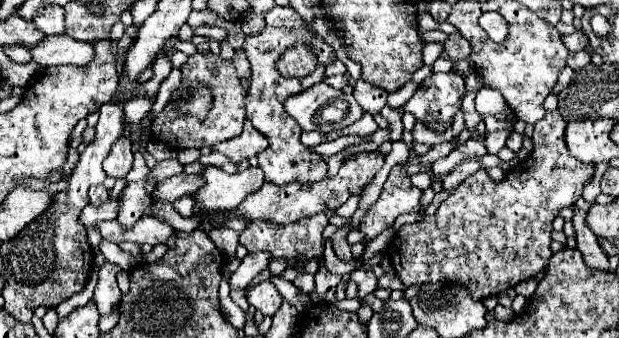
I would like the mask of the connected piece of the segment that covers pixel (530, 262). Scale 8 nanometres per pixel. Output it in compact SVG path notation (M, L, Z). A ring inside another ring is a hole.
M559 111L547 113L541 121L534 124L532 139L535 143L537 155L531 155L519 167L511 169L505 177L505 181L495 183L487 177L485 169L481 173L475 173L465 183L461 183L437 209L435 215L425 215L423 221L413 225L403 225L387 253L393 255L393 267L401 281L411 285L423 285L427 281L447 279L463 283L467 289L473 289L477 297L487 299L495 297L501 291L507 291L509 287L515 287L521 281L527 281L535 277L539 271L545 269L549 263L549 257L553 255L551 245L551 223L557 217L559 209L575 205L577 199L583 195L585 183L591 181L595 175L595 165L583 163L577 157L573 157L565 143L565 129L567 121L561 117Z

